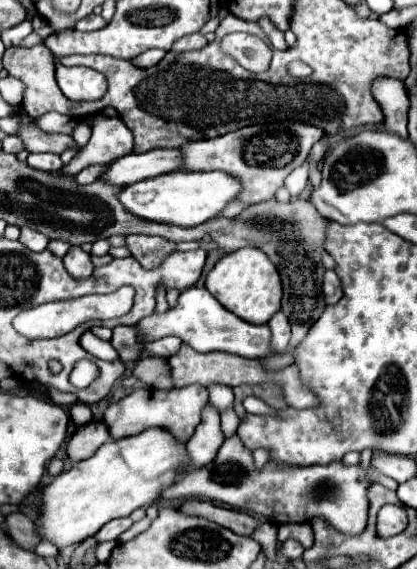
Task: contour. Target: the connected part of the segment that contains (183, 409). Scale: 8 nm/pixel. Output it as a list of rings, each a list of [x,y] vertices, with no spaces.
[[[187,385],[187,387],[173,387],[169,391],[163,389],[133,389],[133,393],[125,395],[121,401],[111,403],[105,411],[105,423],[109,423],[109,431],[113,439],[121,439],[127,435],[137,435],[149,427],[165,427],[179,435],[181,441],[187,441],[197,423],[201,421],[201,407],[209,401],[207,387],[203,385]]]

